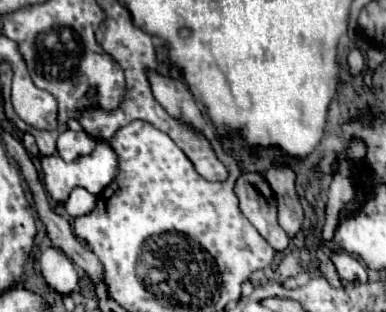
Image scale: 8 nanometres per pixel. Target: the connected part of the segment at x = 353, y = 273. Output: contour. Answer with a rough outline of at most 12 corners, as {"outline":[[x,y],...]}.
{"outline":[[328,251],[342,281],[366,283],[366,267],[352,255]]}

